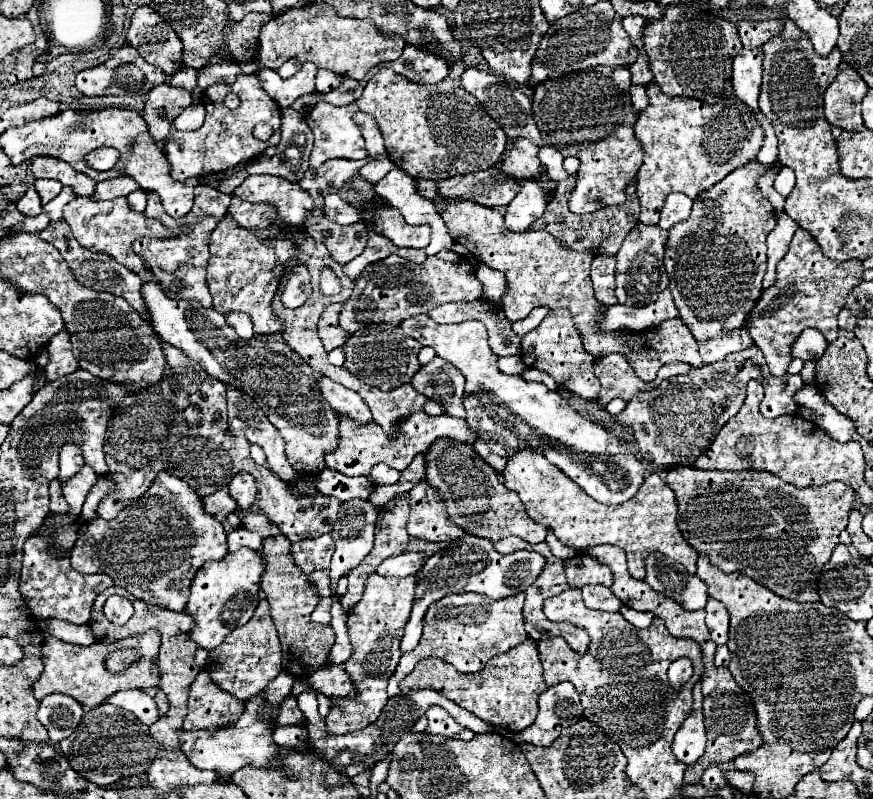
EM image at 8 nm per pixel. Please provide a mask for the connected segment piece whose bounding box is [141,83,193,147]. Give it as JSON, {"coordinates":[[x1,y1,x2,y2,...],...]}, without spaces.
{"coordinates":[[171,83,157,85,157,89,151,89,147,93,147,101,145,101,145,109,141,111,141,117,147,121,149,133,153,135,157,145,161,147,165,145,173,119,191,103,193,103,191,93]]}

